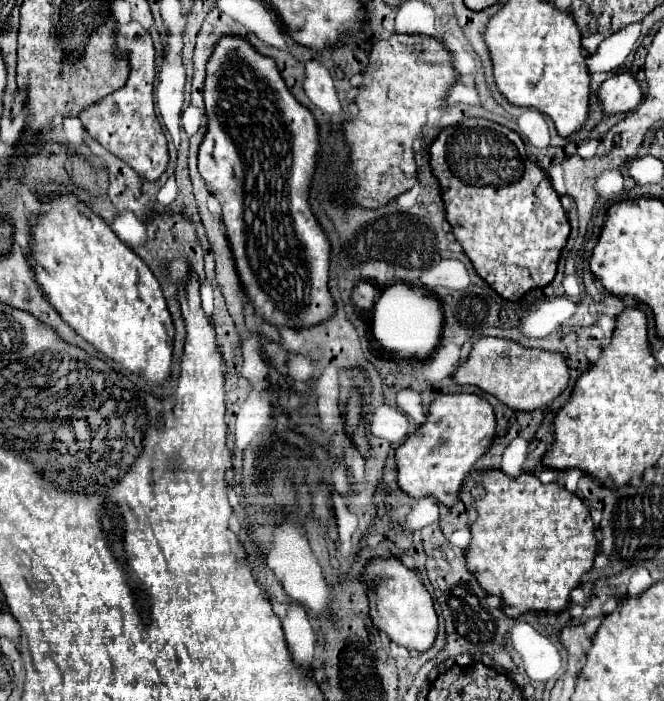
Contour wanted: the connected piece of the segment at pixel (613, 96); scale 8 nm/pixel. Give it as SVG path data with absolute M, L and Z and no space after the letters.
M630 72L608 78L596 92L604 114L626 114L642 100L642 88Z

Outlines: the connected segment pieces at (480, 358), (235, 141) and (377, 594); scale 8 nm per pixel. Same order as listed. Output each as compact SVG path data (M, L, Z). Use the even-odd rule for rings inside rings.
M480 338L474 342L468 360L454 370L452 380L456 384L478 386L480 390L496 396L512 410L530 412L536 408L546 408L564 392L564 388L568 386L568 366L562 354L524 348L504 338Z
M234 36L220 38L214 48L204 100L208 132L200 146L198 170L222 204L228 242L250 304L274 328L300 328L330 318L336 310L328 292L330 244L308 206L308 186L318 154L314 116L288 92L274 60L258 54L246 38Z
M372 558L362 574L374 574L368 578L368 602L370 602L370 618L382 632L388 634L390 640L406 646L414 652L424 652L434 644L438 616L434 610L434 602L420 576L406 568L398 558Z

